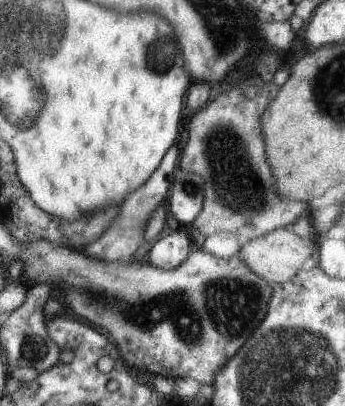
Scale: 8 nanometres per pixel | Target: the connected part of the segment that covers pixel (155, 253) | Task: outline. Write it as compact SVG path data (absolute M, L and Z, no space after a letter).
M171 232L171 234L167 234L167 236L151 243L147 260L155 268L171 270L179 262L183 262L194 247L194 244L189 242L189 238L185 234Z

